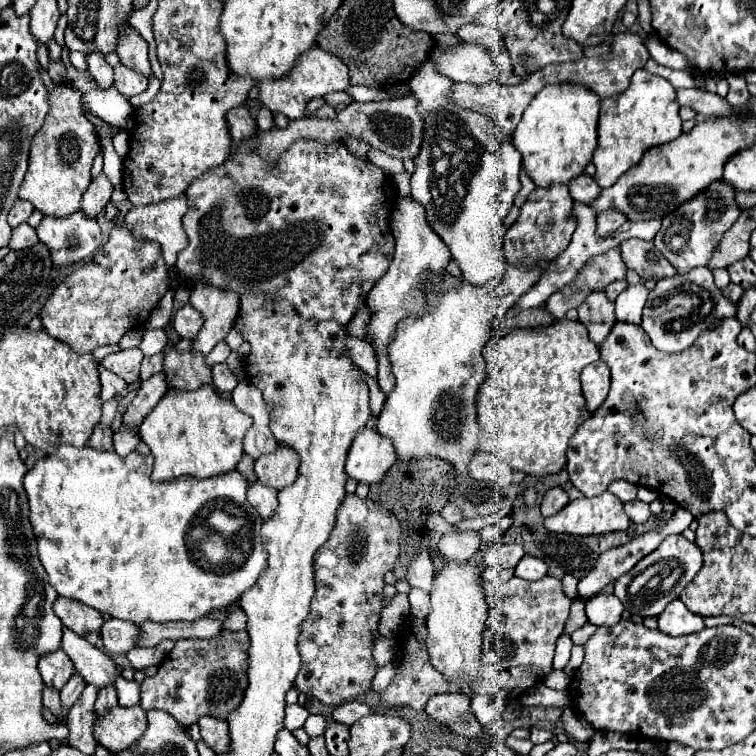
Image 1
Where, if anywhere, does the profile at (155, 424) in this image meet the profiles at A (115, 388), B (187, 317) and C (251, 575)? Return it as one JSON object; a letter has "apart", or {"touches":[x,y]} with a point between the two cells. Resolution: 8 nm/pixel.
{"A":"apart","B":"apart","C":{"touches":[182,475]}}

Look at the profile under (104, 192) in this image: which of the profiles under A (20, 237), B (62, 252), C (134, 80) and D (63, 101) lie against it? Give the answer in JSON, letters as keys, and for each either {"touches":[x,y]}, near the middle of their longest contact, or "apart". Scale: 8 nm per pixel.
{"A":"apart","B":{"touches":[86,214]},"C":"apart","D":{"touches":[83,193]}}

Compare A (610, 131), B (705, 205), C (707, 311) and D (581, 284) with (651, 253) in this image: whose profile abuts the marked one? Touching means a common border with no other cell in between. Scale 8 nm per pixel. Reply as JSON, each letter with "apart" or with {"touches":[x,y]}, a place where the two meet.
{"A":"apart","B":{"touches":[665,257]},"C":{"touches":[666,277]},"D":{"touches":[622,259]}}

